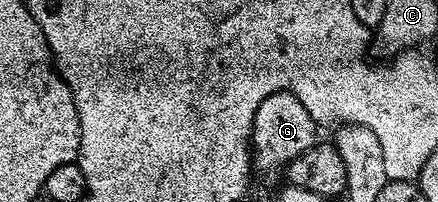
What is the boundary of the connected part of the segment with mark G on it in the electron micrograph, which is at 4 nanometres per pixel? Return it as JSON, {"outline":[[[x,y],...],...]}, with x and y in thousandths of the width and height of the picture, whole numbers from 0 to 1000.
{"outline":[[[628,460],[598,510],[589,510],[589,550],[580,569],[580,629],[575,634],[575,688],[571,752],[575,807],[587,861],[630,856],[655,842],[674,777],[701,757],[715,718],[724,713],[721,639],[726,604],[689,530],[680,480],[667,460]]]}

